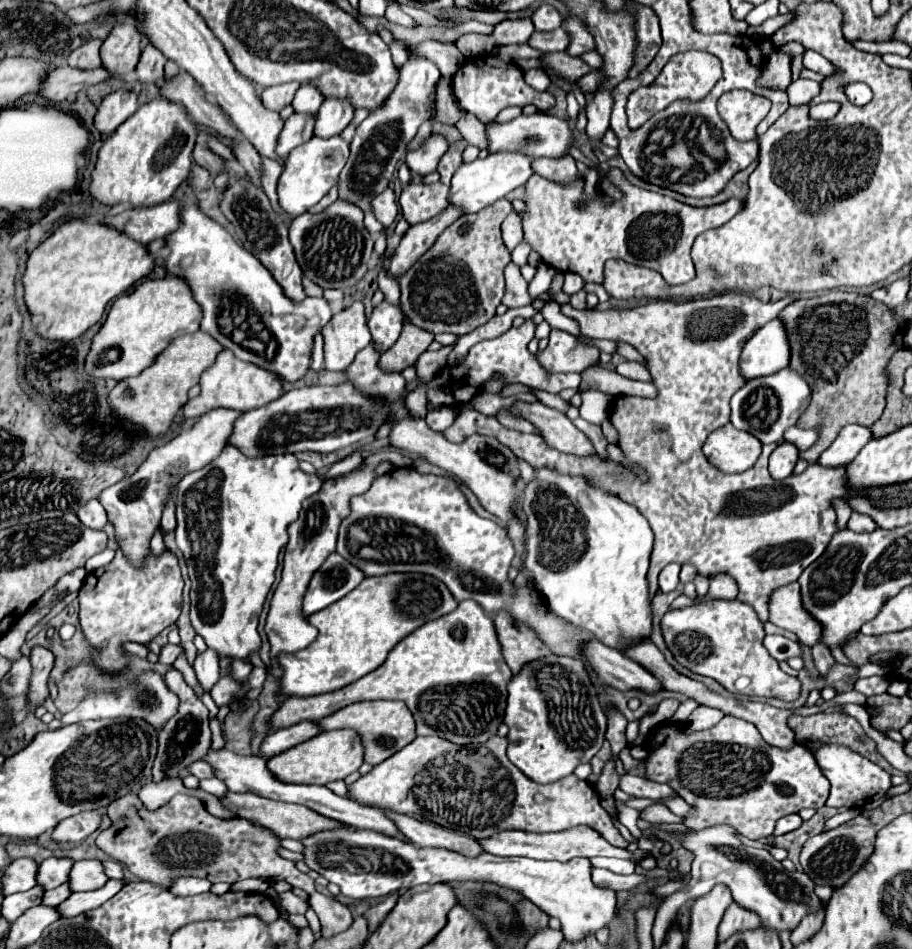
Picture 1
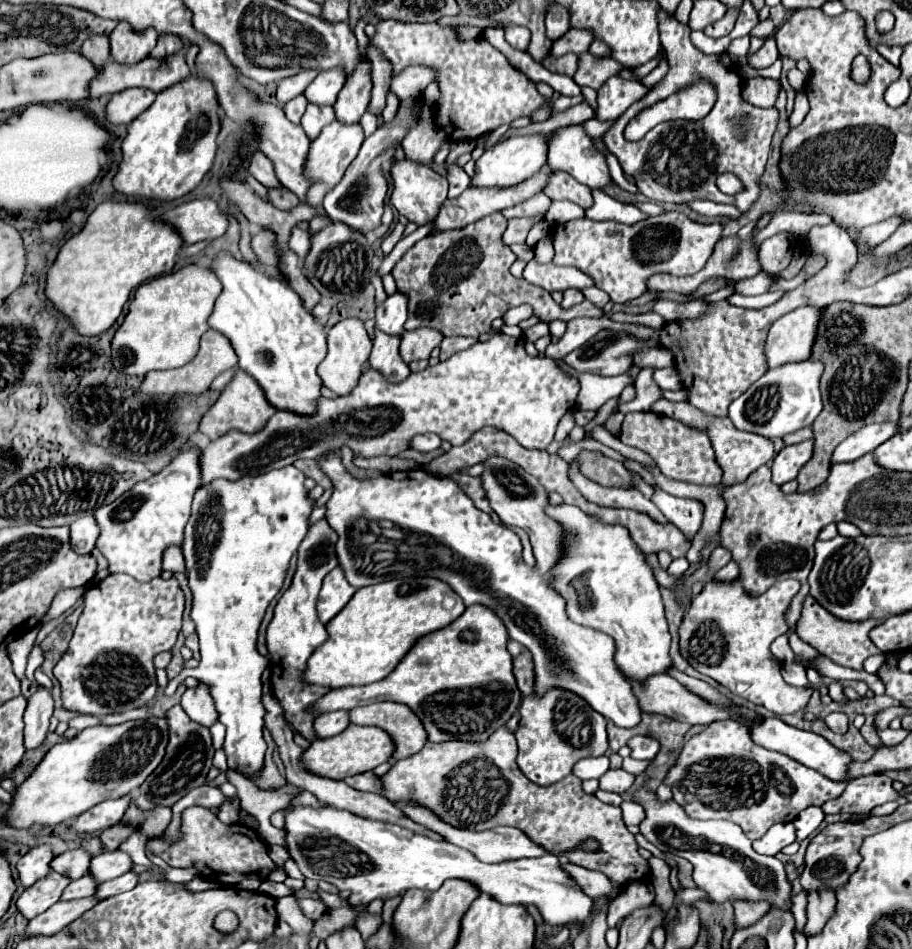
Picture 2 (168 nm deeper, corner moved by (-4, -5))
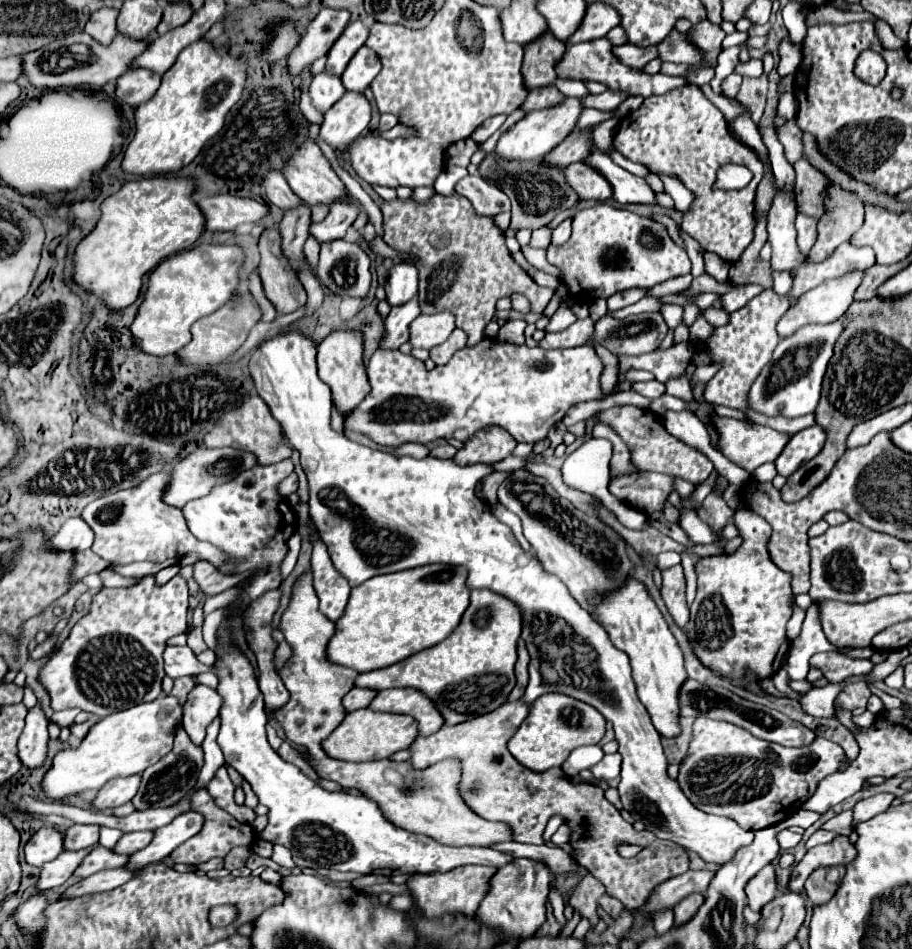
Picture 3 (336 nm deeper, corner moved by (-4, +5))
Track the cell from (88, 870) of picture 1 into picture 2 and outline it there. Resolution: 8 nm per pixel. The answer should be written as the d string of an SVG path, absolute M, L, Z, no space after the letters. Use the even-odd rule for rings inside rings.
M111 851L111 853L101 853L101 855L93 857L89 873L93 875L93 879L97 879L97 885L99 885L99 883L105 883L113 877L127 873L131 869L131 865L133 863L131 863L127 853Z

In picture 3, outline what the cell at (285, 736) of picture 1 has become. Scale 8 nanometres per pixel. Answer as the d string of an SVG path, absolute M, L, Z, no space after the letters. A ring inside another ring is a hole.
M353 689L347 693L343 705L347 711L355 711L355 709L361 709L361 707L369 707L369 703L373 701L373 697L377 695L375 689Z

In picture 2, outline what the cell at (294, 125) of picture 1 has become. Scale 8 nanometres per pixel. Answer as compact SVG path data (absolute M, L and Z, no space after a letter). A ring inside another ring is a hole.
M309 103L307 105L307 111L305 111L303 119L301 119L301 127L305 129L307 137L313 141L321 133L321 129L325 125L333 123L333 121L335 121L333 107L317 107L317 105L311 105Z

